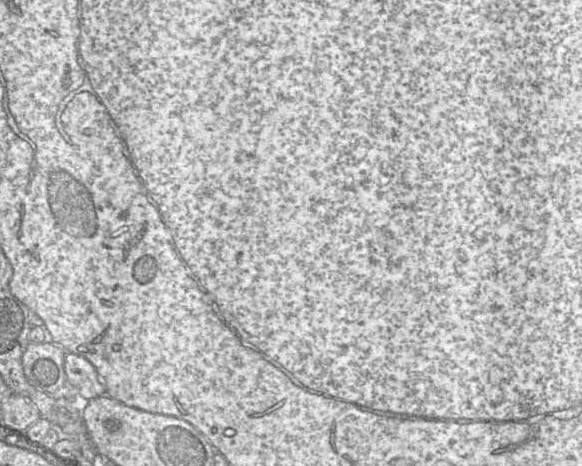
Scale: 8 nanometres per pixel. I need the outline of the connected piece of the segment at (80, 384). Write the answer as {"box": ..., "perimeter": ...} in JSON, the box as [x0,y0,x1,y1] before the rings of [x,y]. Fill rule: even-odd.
{"box":[64,353,106,400],"perimeter":[[[66,353],[64,372],[66,382],[83,398],[91,400],[106,394],[105,386],[96,368],[86,358],[74,353]]]}

